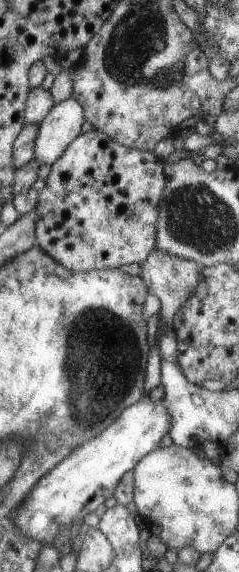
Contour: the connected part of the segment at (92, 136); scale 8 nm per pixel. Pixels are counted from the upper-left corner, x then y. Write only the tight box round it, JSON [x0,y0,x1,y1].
[34,130,164,271]

